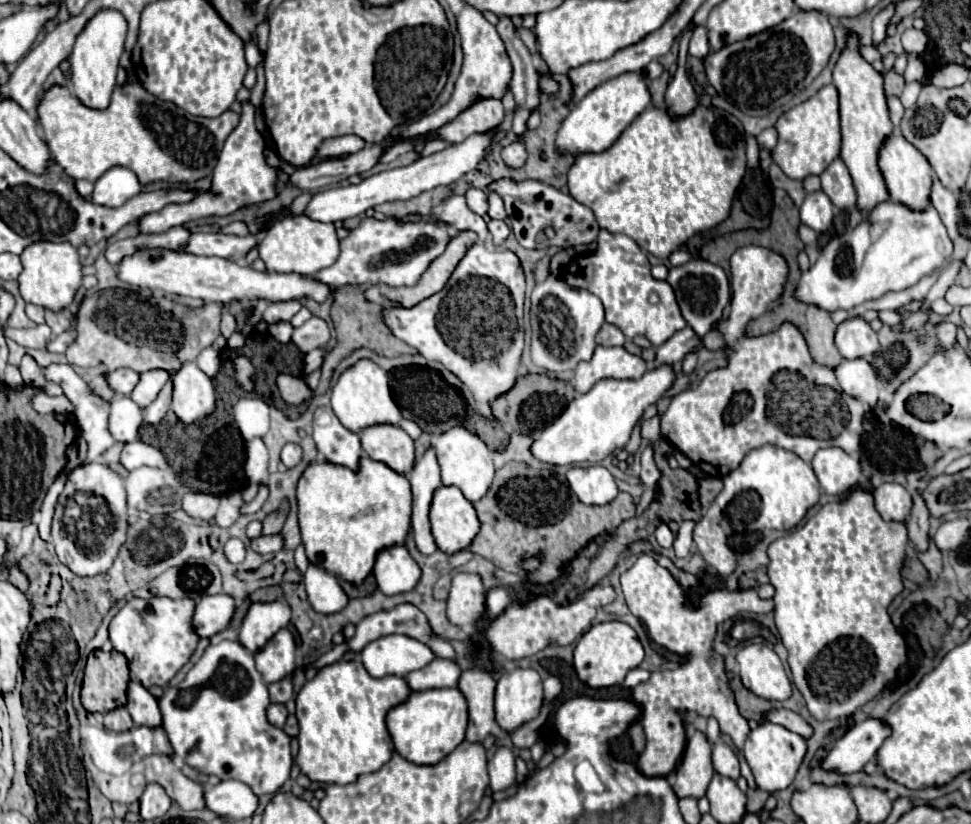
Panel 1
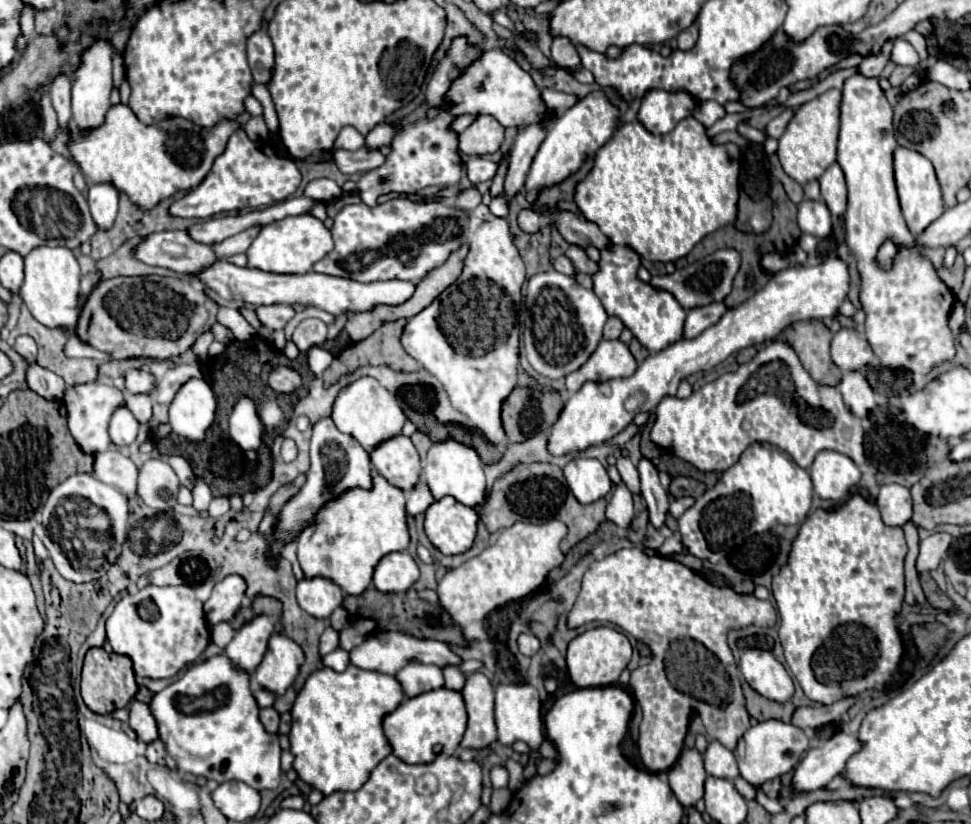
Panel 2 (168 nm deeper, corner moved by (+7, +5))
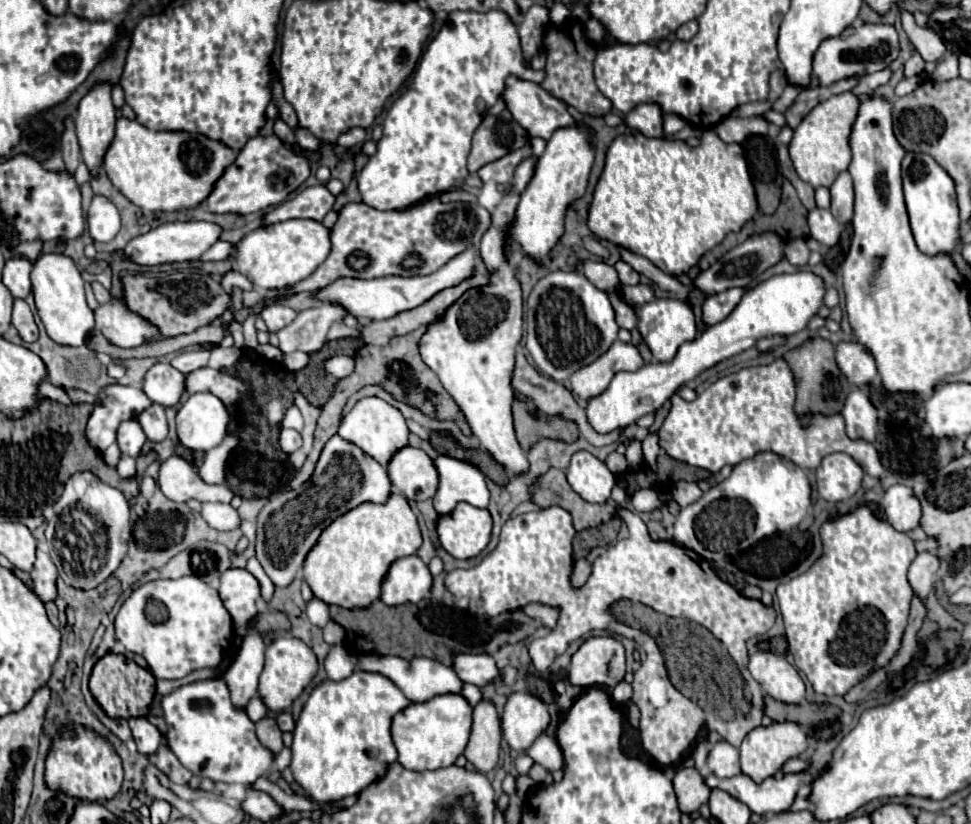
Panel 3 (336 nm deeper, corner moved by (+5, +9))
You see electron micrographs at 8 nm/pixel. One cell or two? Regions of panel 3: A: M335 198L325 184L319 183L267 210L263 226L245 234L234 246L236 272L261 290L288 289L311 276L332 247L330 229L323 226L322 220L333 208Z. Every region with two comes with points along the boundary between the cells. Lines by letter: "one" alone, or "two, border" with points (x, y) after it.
A: two, border (321, 222), (316, 219), (291, 218), (263, 224)

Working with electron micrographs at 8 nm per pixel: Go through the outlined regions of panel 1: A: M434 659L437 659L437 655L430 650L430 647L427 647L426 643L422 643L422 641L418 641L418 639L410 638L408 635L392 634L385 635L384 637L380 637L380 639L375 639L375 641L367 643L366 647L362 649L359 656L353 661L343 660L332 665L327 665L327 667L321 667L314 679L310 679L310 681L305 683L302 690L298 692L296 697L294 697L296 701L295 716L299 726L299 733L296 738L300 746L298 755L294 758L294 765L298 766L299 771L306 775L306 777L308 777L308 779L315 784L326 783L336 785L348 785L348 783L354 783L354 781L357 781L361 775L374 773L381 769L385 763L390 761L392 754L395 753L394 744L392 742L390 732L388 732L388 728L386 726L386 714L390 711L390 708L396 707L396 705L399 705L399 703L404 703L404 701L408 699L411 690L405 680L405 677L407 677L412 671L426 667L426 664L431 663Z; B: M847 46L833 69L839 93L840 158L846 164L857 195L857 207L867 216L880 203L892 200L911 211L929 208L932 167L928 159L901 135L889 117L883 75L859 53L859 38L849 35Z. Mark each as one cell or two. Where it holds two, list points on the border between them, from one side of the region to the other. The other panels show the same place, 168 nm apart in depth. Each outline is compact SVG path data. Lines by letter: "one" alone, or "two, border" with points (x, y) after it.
A: two, border (358, 656), (364, 668), (372, 676), (380, 677), (394, 674), (404, 678)
B: two, border (897, 130), (881, 145), (878, 152), (878, 168), (881, 171), (890, 199)

